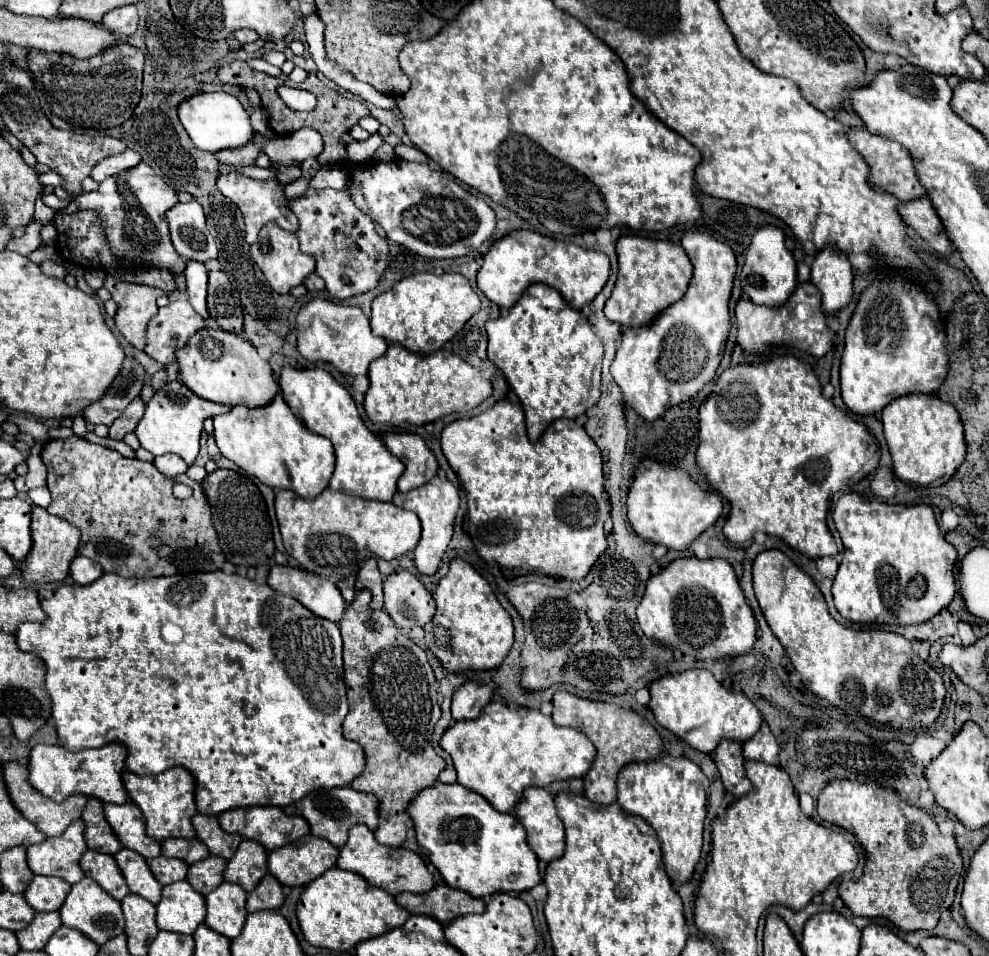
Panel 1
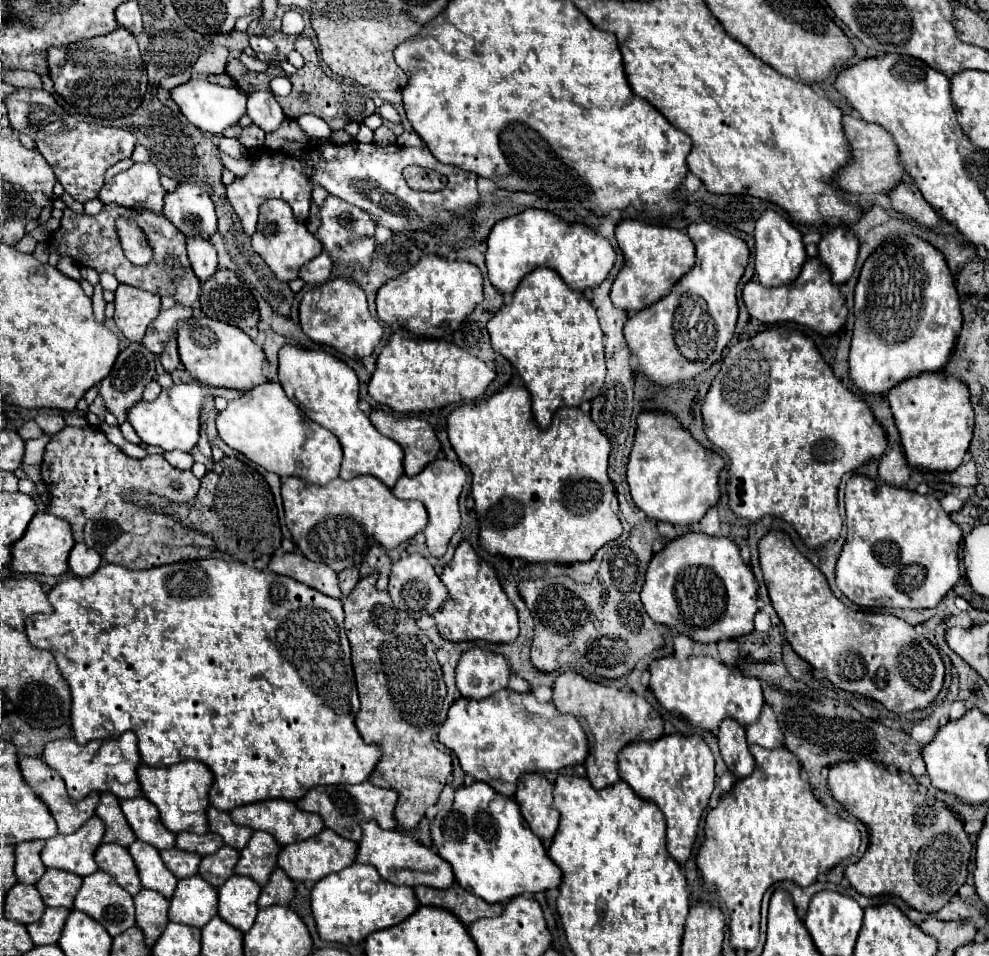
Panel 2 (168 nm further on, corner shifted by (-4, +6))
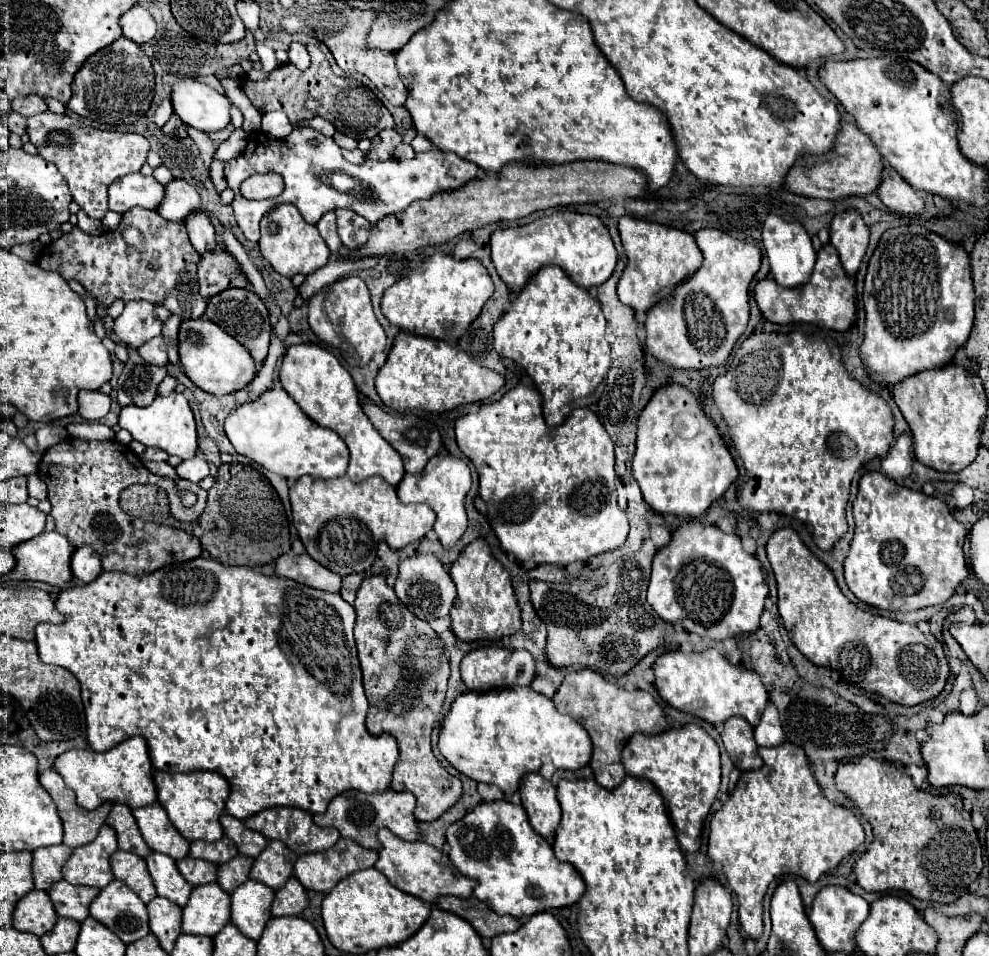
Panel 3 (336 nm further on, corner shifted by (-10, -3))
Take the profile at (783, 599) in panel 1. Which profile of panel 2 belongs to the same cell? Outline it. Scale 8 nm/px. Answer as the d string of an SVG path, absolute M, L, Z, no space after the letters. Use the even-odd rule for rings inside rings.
M770 530L760 540L758 548L760 548L760 566L768 586L768 594L774 610L778 612L786 628L784 632L786 640L800 658L804 658L816 670L822 670L834 686L874 698L896 714L906 714L916 708L926 708L938 696L944 682L944 662L938 650L922 634L918 634L914 626L892 614L860 612L840 602L832 594L826 576L804 554L796 550L796 546L792 544L786 532Z

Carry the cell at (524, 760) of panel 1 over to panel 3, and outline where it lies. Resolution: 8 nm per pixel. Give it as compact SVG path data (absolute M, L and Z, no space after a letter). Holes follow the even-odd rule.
M514 687L514 689L498 689L490 693L472 693L466 691L452 703L450 713L442 721L440 729L440 741L438 741L440 753L446 757L446 761L456 767L466 777L478 781L496 785L502 789L504 795L516 793L520 779L526 773L540 771L542 763L550 761L556 769L564 771L578 771L588 765L592 755L592 743L586 729L572 717L562 715L556 711L554 703L532 691L530 687Z

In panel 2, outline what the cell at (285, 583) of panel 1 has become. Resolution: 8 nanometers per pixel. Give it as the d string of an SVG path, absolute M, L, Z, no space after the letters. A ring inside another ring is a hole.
M284 552L284 554L274 554L270 558L268 568L276 574L286 574L302 584L308 584L332 598L340 598L340 588L338 588L338 578L332 568L320 562L312 562L304 558L300 552Z

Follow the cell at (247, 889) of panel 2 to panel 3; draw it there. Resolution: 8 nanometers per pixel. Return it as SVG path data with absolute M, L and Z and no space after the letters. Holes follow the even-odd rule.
M246 881L232 891L232 923L250 939L260 939L270 915L274 891L258 881Z

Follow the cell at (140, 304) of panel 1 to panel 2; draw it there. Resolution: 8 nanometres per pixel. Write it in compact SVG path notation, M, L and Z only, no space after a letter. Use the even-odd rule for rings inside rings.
M120 284L114 292L114 322L130 342L142 342L148 324L160 312L160 296Z

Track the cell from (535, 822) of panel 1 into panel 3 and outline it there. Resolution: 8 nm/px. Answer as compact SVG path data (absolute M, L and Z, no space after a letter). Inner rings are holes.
M528 773L520 781L520 797L532 829L544 839L550 839L560 823L556 787L550 781L542 779L540 773Z

